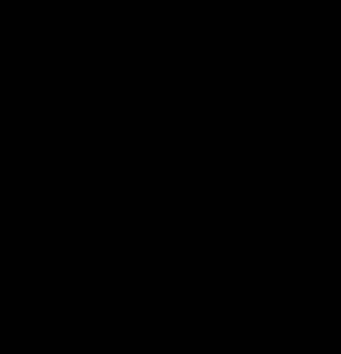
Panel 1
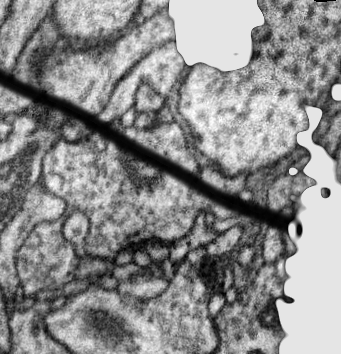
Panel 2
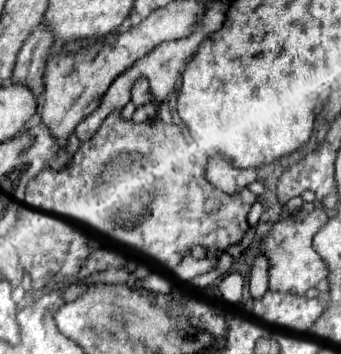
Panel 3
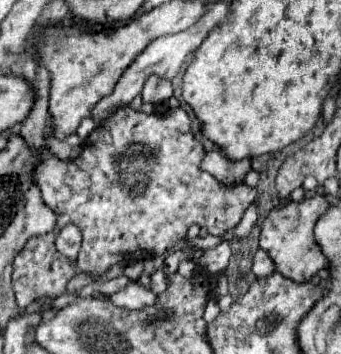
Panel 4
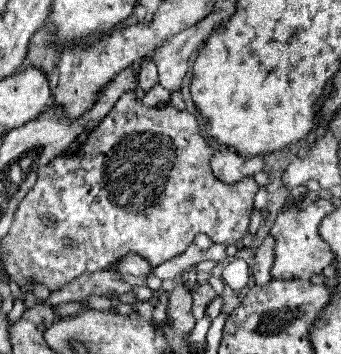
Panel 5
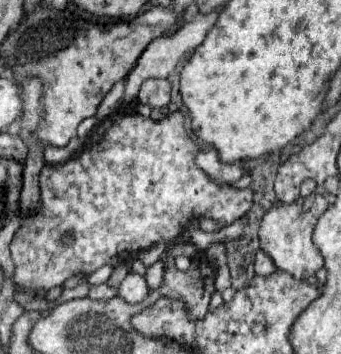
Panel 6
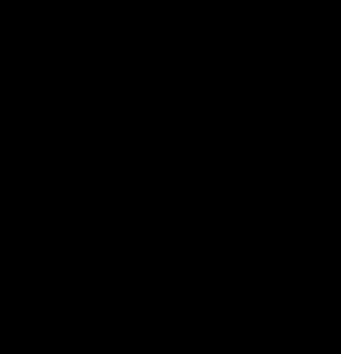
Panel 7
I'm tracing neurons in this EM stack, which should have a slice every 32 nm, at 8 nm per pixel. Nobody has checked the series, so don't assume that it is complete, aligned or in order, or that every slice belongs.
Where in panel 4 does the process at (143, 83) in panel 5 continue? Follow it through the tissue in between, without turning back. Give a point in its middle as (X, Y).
(157, 91)

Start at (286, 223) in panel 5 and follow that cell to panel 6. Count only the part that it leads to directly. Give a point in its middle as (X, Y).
(286, 232)

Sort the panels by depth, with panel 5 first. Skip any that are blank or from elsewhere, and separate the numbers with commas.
5, 3, 2, 4, 6

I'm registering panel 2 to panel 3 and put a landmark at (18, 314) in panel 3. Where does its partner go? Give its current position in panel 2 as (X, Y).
(12, 318)

